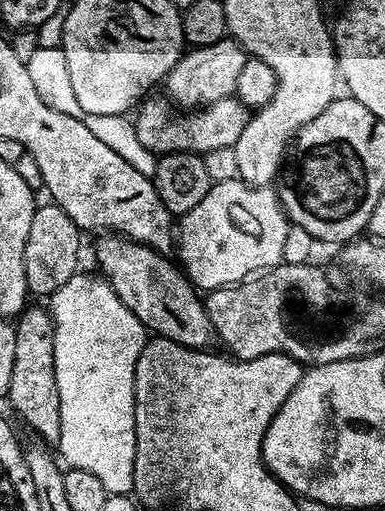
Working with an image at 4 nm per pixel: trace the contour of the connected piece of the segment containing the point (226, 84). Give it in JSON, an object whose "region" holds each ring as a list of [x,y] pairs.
{"region":[[[233,37],[221,39],[212,45],[190,47],[167,73],[164,80],[165,94],[182,109],[194,109],[233,96],[236,77],[240,77],[240,69],[246,58],[245,49]]]}

